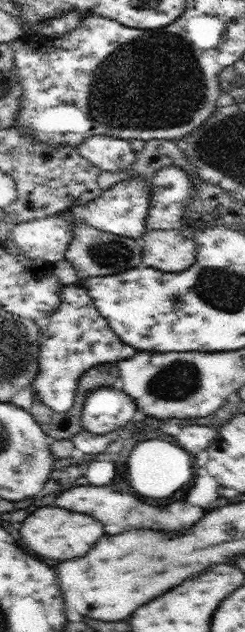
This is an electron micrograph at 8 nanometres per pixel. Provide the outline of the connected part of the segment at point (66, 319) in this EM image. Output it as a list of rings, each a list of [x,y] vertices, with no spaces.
[[[61,285],[59,308],[49,318],[47,331],[42,334],[38,356],[38,371],[32,390],[49,408],[67,412],[74,405],[78,380],[98,364],[117,363],[137,354],[137,349],[125,344],[98,311],[91,295],[81,285]]]

